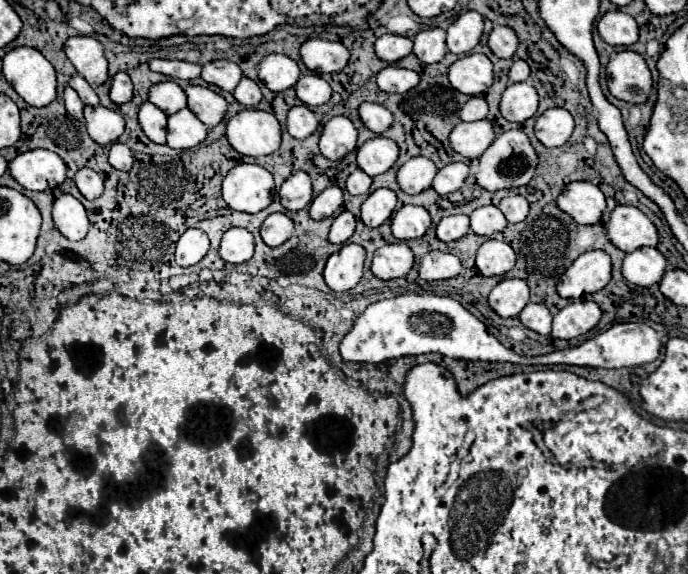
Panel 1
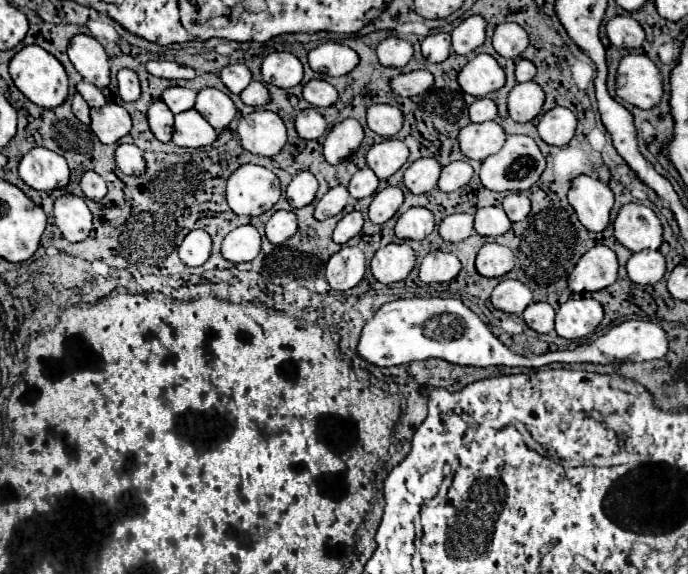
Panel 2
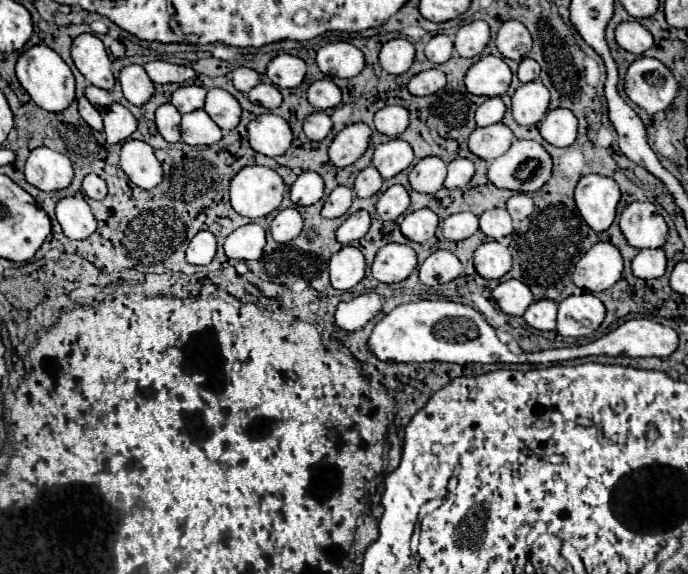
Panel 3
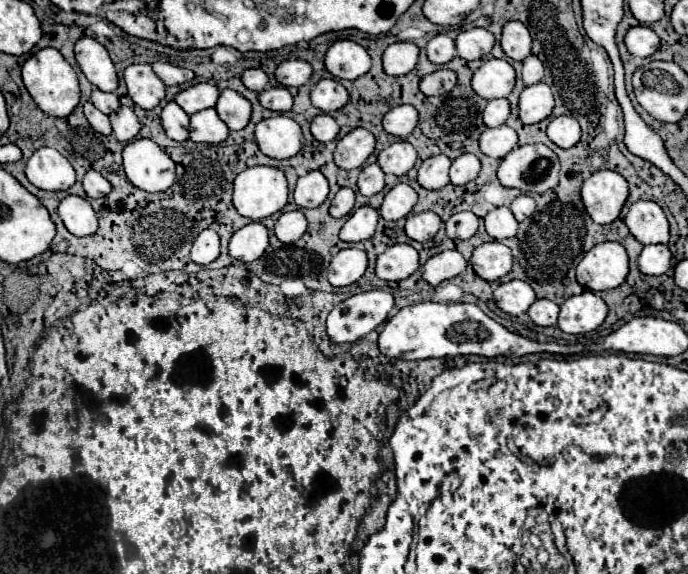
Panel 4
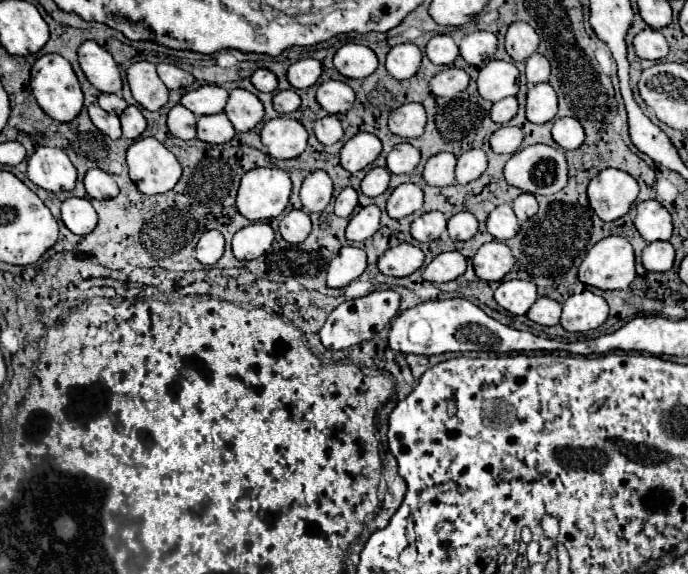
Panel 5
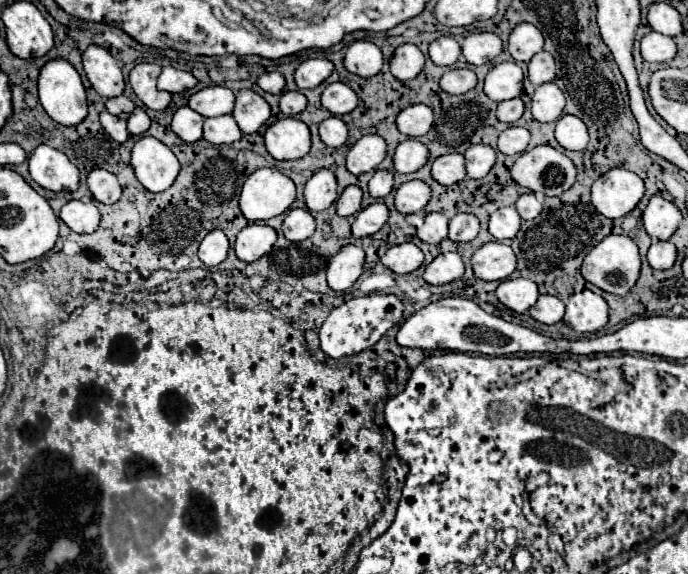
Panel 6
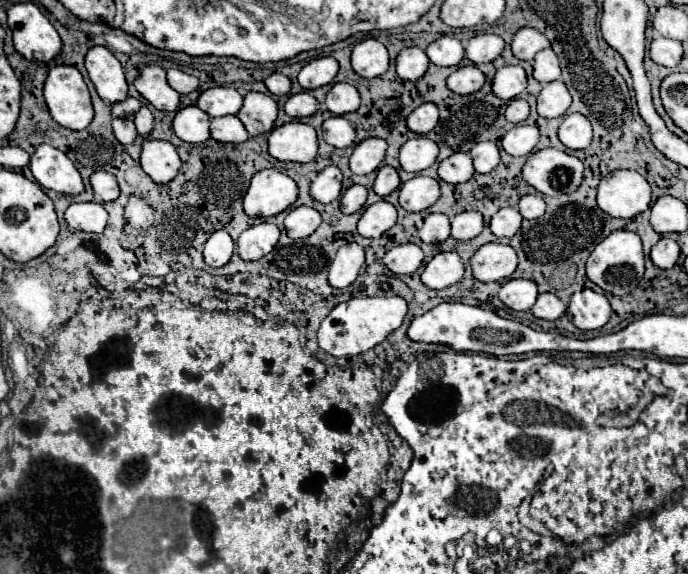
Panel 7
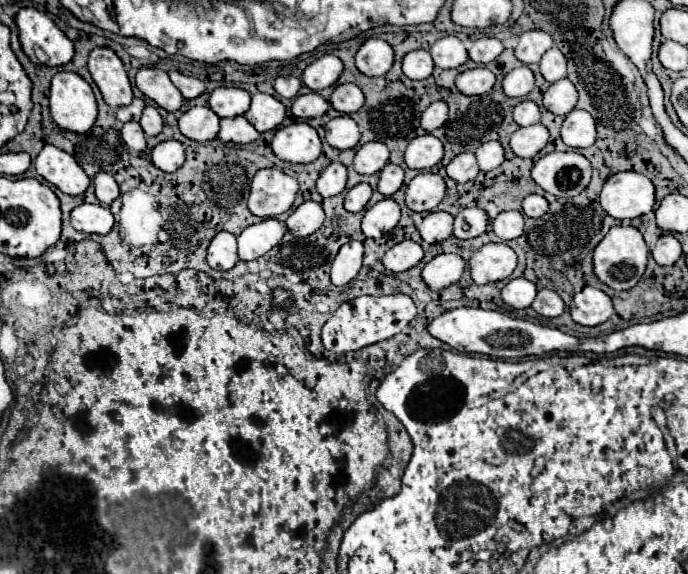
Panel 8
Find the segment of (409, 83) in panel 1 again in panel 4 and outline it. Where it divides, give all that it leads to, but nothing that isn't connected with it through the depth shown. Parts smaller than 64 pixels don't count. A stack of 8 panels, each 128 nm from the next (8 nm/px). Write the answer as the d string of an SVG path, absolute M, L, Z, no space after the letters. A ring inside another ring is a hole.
M438 70L422 78L420 90L426 96L442 96L448 94L456 86L456 72L452 70Z

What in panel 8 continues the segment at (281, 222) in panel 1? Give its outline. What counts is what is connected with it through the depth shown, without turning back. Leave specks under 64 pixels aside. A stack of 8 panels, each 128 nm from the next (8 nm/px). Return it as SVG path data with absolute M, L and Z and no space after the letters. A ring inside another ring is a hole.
M318 202L300 204L286 220L288 230L298 238L310 236L320 228L320 224L324 224L324 210Z

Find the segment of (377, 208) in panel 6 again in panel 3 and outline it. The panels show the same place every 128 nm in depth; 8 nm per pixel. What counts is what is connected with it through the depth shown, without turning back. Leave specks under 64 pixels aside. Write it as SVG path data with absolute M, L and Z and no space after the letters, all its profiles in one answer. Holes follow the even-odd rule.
M358 210L358 212L350 214L350 216L342 222L342 226L340 226L338 232L336 232L336 240L338 240L340 244L356 242L356 240L360 240L360 238L366 236L368 228L370 228L370 214L368 214L366 210Z

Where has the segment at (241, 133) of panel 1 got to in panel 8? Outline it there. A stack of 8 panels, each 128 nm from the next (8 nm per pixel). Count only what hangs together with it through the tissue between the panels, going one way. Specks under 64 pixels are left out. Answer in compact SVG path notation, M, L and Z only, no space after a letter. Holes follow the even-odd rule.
M294 122L276 132L272 150L280 160L292 164L308 164L320 156L322 142L318 138L318 132L310 124Z

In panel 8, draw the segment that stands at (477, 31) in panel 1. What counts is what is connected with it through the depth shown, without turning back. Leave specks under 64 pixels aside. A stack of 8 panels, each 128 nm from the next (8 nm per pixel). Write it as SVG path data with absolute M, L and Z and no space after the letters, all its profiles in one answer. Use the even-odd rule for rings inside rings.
M482 36L470 46L468 54L470 54L470 60L474 60L476 64L488 64L494 58L498 58L502 54L502 50L504 50L504 46L502 46L502 42L498 38Z

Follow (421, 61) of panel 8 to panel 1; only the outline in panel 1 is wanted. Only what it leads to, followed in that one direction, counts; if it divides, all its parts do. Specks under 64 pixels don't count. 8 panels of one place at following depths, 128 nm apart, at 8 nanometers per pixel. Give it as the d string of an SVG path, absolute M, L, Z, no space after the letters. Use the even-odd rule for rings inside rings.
M384 34L376 40L376 54L388 64L396 64L412 52L412 40L398 34Z

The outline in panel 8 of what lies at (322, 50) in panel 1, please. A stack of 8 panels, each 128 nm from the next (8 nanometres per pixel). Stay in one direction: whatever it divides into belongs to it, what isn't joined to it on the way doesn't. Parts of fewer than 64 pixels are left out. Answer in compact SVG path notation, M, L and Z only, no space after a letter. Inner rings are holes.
M380 38L366 40L358 54L356 54L356 66L366 76L384 76L394 64L394 50L388 42Z

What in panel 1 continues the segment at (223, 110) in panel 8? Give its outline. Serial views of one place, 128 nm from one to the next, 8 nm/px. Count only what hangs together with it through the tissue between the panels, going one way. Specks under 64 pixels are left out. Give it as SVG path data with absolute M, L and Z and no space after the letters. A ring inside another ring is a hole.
M172 80L168 82L160 82L156 86L152 86L150 90L150 98L148 98L152 104L156 104L160 110L164 110L168 116L182 110L188 100L186 100L186 92Z

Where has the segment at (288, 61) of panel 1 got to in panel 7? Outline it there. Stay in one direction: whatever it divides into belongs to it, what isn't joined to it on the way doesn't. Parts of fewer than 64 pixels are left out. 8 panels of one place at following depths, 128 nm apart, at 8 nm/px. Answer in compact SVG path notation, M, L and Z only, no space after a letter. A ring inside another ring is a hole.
M324 56L324 58L316 58L304 66L298 74L298 82L302 88L314 90L314 88L332 84L336 74L338 74L338 60L334 60L332 56Z

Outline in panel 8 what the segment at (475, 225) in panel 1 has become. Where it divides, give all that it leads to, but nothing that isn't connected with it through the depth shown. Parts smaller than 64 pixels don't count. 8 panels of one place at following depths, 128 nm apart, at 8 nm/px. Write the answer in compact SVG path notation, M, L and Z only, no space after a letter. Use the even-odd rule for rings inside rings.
M508 210L508 212L500 212L494 222L494 234L502 240L514 240L524 232L524 218L520 212L516 210Z

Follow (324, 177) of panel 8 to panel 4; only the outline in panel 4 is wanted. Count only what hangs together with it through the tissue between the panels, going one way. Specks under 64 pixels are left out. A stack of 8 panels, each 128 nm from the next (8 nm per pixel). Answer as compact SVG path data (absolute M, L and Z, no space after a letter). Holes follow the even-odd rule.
M308 172L306 176L298 178L294 200L302 208L316 208L328 198L328 180L322 172Z

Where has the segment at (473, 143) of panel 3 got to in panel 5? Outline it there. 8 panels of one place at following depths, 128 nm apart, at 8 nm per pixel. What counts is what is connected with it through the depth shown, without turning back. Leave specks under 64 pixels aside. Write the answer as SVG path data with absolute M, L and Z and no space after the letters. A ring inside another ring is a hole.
M502 126L490 138L490 148L498 154L514 154L524 140L524 132L514 126Z

